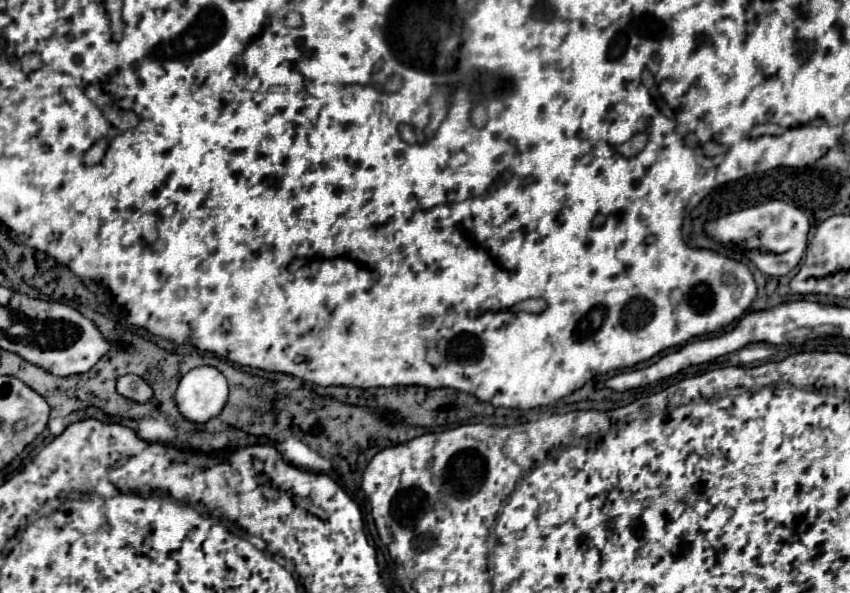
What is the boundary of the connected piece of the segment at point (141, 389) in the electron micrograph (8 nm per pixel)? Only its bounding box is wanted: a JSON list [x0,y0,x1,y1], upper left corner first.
[117,374,153,402]

